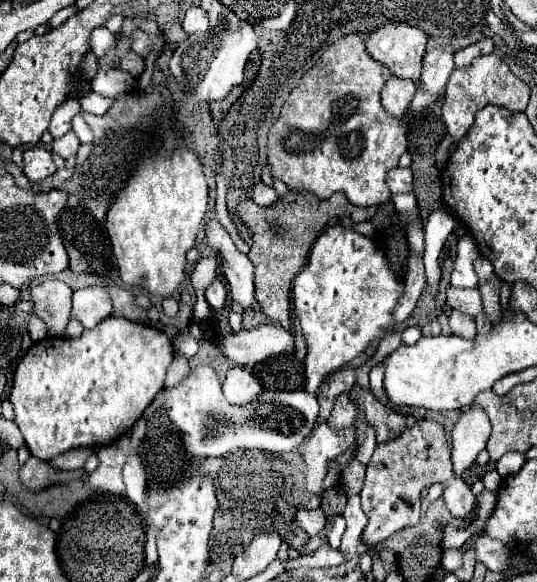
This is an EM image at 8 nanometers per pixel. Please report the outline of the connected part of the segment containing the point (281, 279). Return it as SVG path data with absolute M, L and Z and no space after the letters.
M289 192L271 208L257 206L253 200L241 202L237 208L237 214L253 232L249 260L255 266L255 302L261 306L261 312L267 318L279 322L283 328L289 330L289 326L291 326L291 312L289 312L291 284L293 284L293 278L299 274L299 270L307 264L309 252L311 252L315 240L319 238L319 234L323 234L327 230L327 226L331 224L333 218L351 216L351 220L355 224L349 222L349 224L345 224L345 228L351 228L355 232L361 232L361 234L373 238L375 228L371 222L365 222L365 220L369 220L375 214L375 210L377 210L375 206L371 206L371 208L353 206L343 194L333 194L329 200L319 200L309 192L303 192L303 194Z

